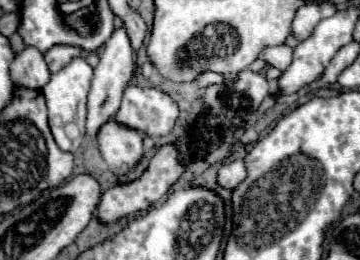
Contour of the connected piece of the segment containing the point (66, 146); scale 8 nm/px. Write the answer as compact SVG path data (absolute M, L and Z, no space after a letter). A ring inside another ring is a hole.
M77 57L67 67L63 67L57 73L53 73L51 81L43 89L43 95L45 95L45 101L47 101L47 109L49 109L49 127L51 127L51 133L55 137L55 143L59 145L61 151L75 153L81 147L83 139L85 139L87 93L89 93L91 77L93 77L91 65L85 59Z

